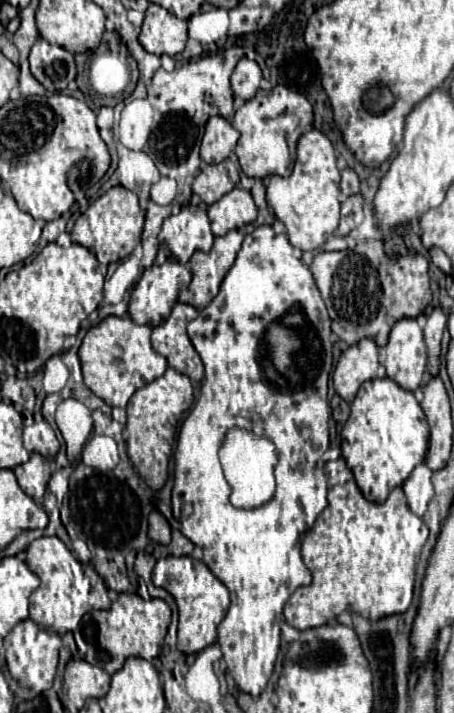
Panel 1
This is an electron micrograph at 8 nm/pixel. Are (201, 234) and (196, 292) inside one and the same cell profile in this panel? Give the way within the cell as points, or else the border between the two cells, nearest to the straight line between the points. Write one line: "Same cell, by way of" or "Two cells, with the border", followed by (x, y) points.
Two cells, with the border (188, 266), (190, 258), (194, 255), (194, 252), (197, 252), (198, 250), (202, 250), (202, 252), (209, 252), (212, 249), (215, 237)

